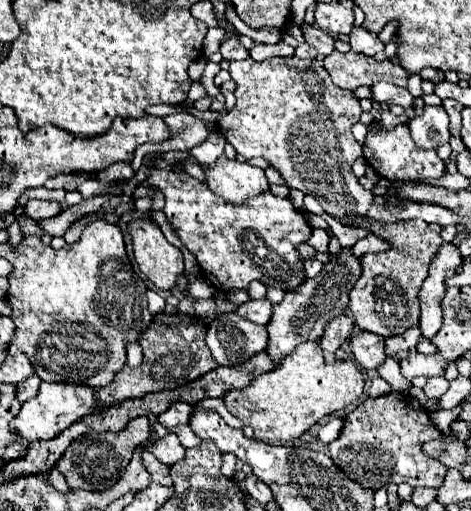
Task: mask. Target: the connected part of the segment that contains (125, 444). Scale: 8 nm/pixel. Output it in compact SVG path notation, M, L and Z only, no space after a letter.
M134 417L124 431L120 433L98 433L98 431L88 431L86 435L74 439L70 443L70 447L64 451L64 455L58 459L58 463L54 467L58 467L58 471L64 475L66 483L72 489L90 489L90 491L102 491L112 487L122 471L126 469L128 461L132 459L134 447L140 443L146 443L150 437L148 431L148 417Z

